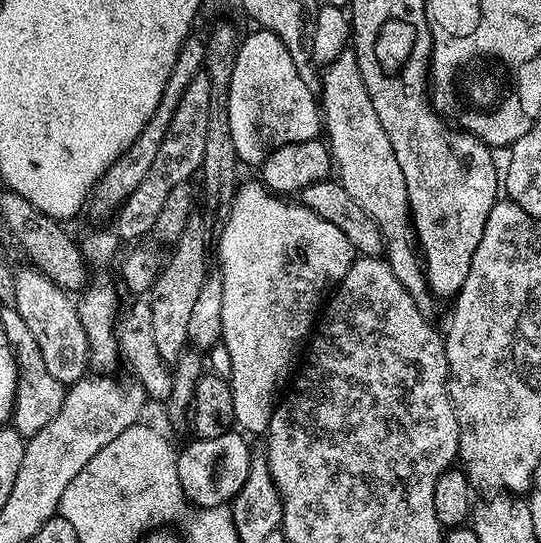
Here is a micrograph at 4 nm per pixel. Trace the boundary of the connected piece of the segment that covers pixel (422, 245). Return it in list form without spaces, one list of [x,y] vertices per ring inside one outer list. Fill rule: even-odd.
[[[464,134],[463,155],[466,167],[461,163],[461,155],[453,149],[449,161],[445,157],[409,157],[409,169],[400,167],[408,191],[409,210],[414,228],[415,241],[422,258],[425,279],[429,290],[436,298],[454,298],[461,291],[470,271],[471,259],[483,237],[483,228],[499,200],[501,193],[501,173],[495,165],[492,148],[485,144],[477,134]]]

